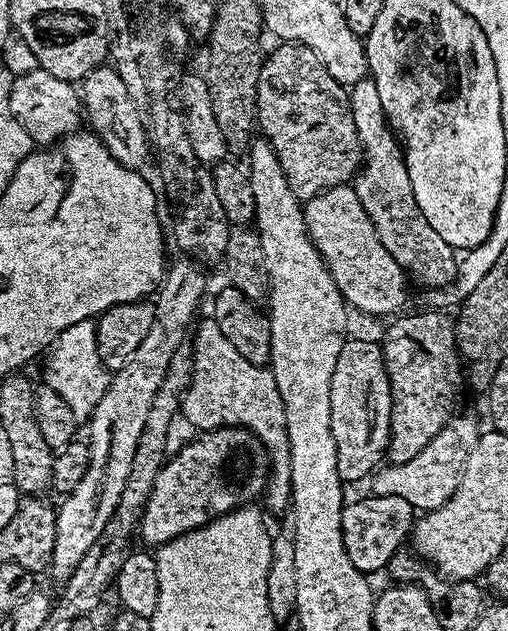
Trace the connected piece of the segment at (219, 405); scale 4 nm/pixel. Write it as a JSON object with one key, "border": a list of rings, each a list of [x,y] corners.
{"border":[[[208,316],[194,330],[191,339],[194,372],[184,394],[182,416],[190,420],[197,431],[221,430],[223,426],[240,426],[248,430],[264,445],[268,454],[268,485],[264,488],[262,502],[274,513],[287,511],[292,505],[292,481],[290,480],[290,436],[286,432],[286,408],[278,392],[271,369],[255,366],[234,349],[234,344],[222,336],[216,319]]]}

